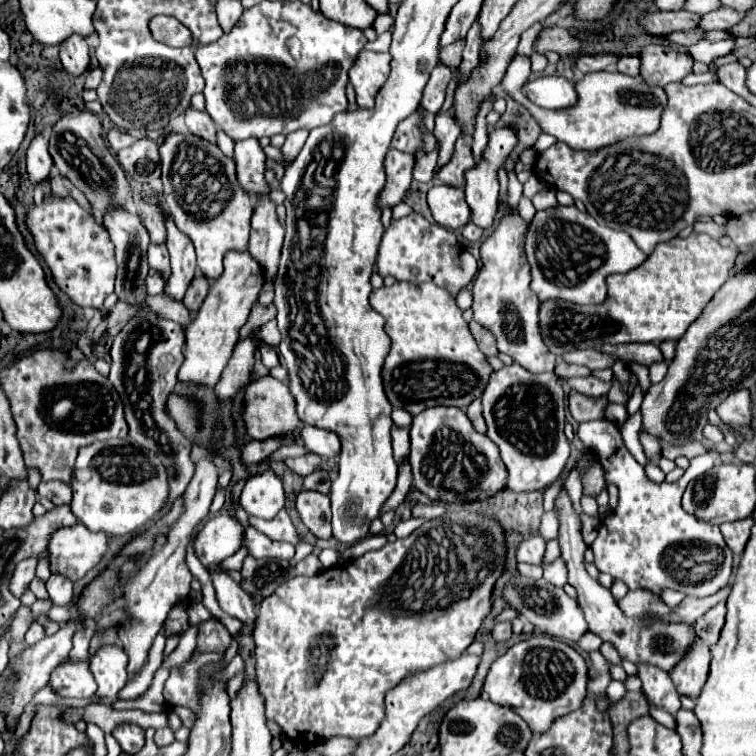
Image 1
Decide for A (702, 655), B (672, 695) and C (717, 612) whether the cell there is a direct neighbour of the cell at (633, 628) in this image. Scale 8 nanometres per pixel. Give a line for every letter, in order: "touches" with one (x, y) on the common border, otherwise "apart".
A: touches (682, 654)
B: touches (654, 665)
C: touches (695, 632)

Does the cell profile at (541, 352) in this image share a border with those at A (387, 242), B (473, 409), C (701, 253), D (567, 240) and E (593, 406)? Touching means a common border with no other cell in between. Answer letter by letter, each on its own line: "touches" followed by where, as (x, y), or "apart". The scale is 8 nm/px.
A: touches (477, 270)
B: apart
C: touches (542, 336)
D: touches (529, 266)
E: apart

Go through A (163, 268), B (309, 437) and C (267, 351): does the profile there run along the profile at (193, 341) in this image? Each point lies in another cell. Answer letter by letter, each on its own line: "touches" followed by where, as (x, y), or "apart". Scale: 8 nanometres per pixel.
A: apart
B: apart
C: apart

